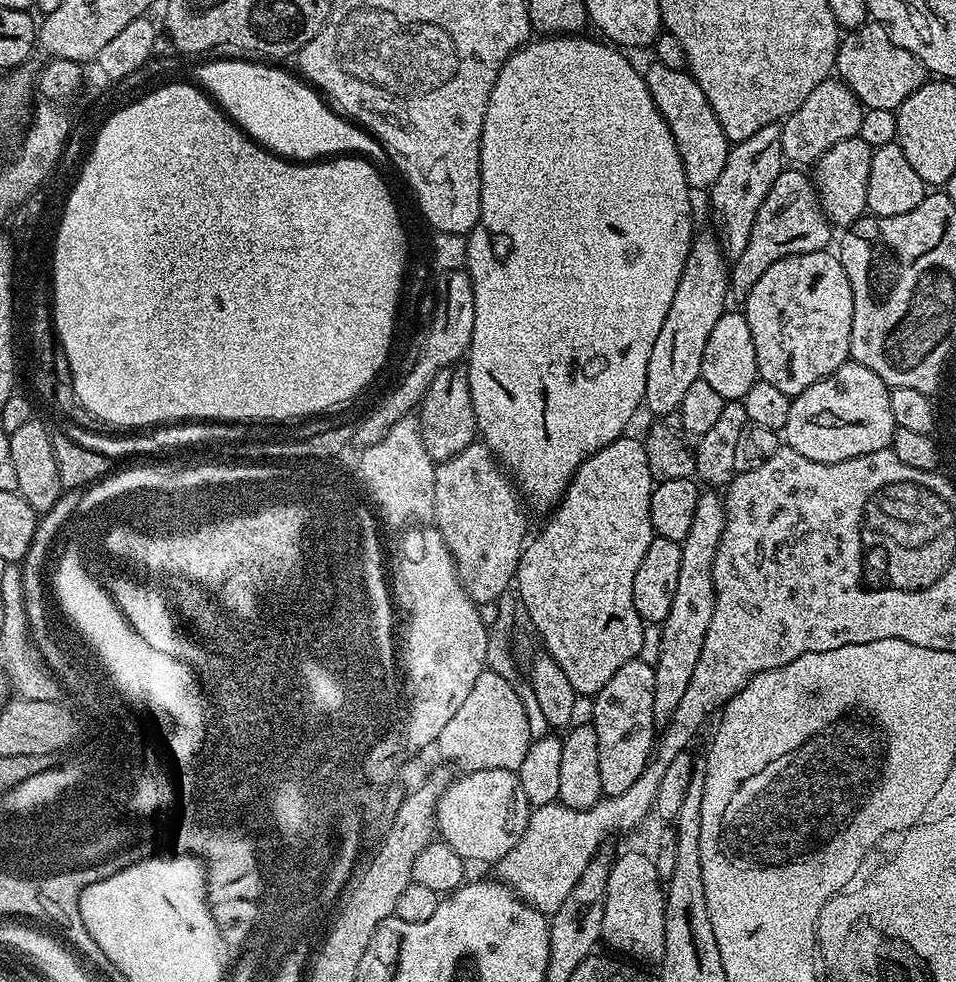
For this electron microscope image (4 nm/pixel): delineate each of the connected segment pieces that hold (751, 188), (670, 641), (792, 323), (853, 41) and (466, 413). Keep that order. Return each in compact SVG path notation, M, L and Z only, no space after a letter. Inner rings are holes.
M771 124L762 126L762 130L750 134L750 138L735 141L728 149L722 174L718 174L711 186L712 212L716 215L717 226L720 227L722 247L729 257L738 257L742 250L746 250L746 242L750 242L750 230L754 230L758 206L762 206L770 186L774 186L774 178L778 178L778 174L786 167L782 132L780 124Z
M708 490L701 493L698 506L695 507L694 522L690 533L681 541L682 561L678 572L677 589L670 604L670 611L660 625L659 654L653 668L654 676L654 720L658 728L668 724L686 689L691 675L698 664L702 652L706 630L709 629L710 618L713 617L716 595L713 590L713 560L717 553L718 542L721 541L725 528L725 512L723 499Z
M831 251L811 252L787 256L758 282L754 282L754 290L743 301L744 317L750 322L750 334L754 334L754 354L756 355L756 370L759 379L770 382L770 386L782 390L782 394L794 397L805 392L814 382L826 378L838 366L849 363L850 360L850 330L854 314L854 298L850 290L850 282L846 278L846 270L842 266L839 255Z
M865 22L853 28L840 41L836 55L835 75L860 100L865 109L895 110L926 79L924 63L910 50L902 50L888 37L883 24Z
M453 366L441 369L419 403L418 419L422 442L434 462L449 460L454 458L454 454L462 454L462 450L466 450L466 446L470 446L477 439L467 367Z

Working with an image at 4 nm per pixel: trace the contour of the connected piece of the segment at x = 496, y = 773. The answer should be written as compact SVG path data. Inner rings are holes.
M482 769L478 771L465 771L457 775L448 789L438 798L436 803L436 832L443 843L454 850L466 862L481 860L482 863L491 865L501 860L522 838L522 834L528 825L530 805L526 794L522 792L519 778L515 771L510 769Z

